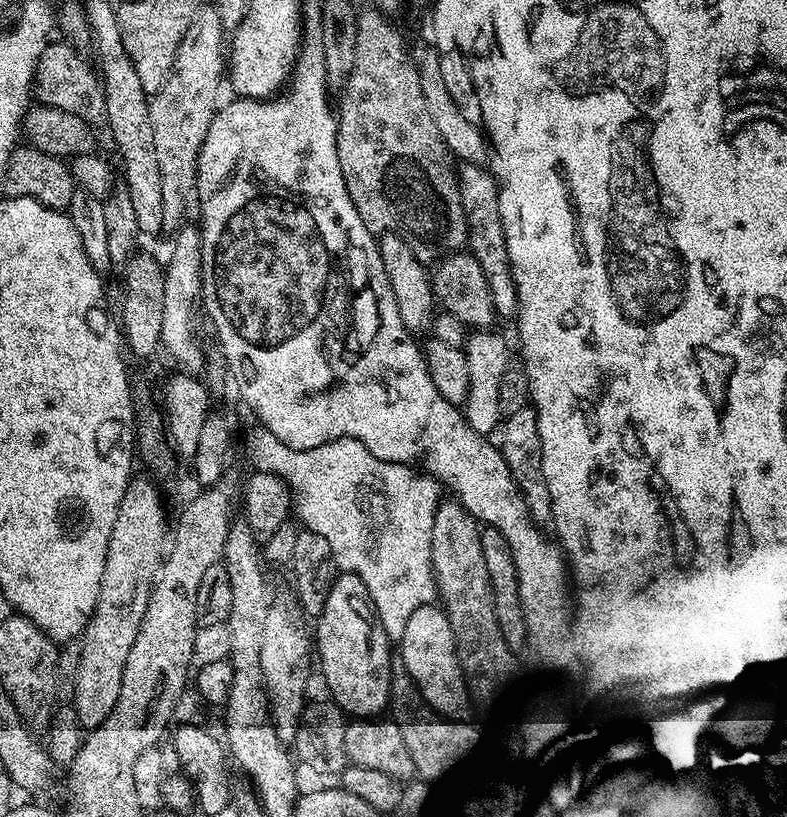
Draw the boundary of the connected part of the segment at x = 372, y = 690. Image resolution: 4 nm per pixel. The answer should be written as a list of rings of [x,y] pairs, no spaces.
[[[341,571],[339,573],[341,576],[331,581],[329,583],[325,594],[324,594],[324,605],[322,606],[322,610],[320,611],[320,615],[318,619],[315,621],[316,624],[316,632],[314,628],[314,652],[320,655],[320,672],[324,675],[324,684],[328,687],[327,695],[331,697],[333,701],[336,702],[340,706],[341,709],[345,713],[348,714],[359,714],[359,715],[367,715],[367,714],[376,714],[380,707],[387,705],[390,700],[390,676],[389,673],[386,671],[386,664],[384,668],[384,660],[380,657],[380,652],[376,649],[376,644],[372,641],[372,624],[373,628],[374,625],[377,623],[376,619],[376,610],[372,606],[372,599],[370,598],[370,594],[366,590],[366,582],[362,582],[362,578],[358,578],[353,572]]]

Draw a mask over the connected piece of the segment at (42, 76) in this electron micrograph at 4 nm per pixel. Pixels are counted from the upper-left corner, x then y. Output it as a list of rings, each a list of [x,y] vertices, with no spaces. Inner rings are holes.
[[[48,43],[46,50],[42,50],[42,54],[38,58],[36,79],[34,81],[35,99],[39,103],[54,106],[58,110],[78,114],[78,118],[82,118],[82,122],[87,124],[93,126],[103,125],[106,120],[106,98],[104,97],[104,86],[97,69],[95,67],[92,69],[76,53],[79,51],[71,43],[56,43]]]

